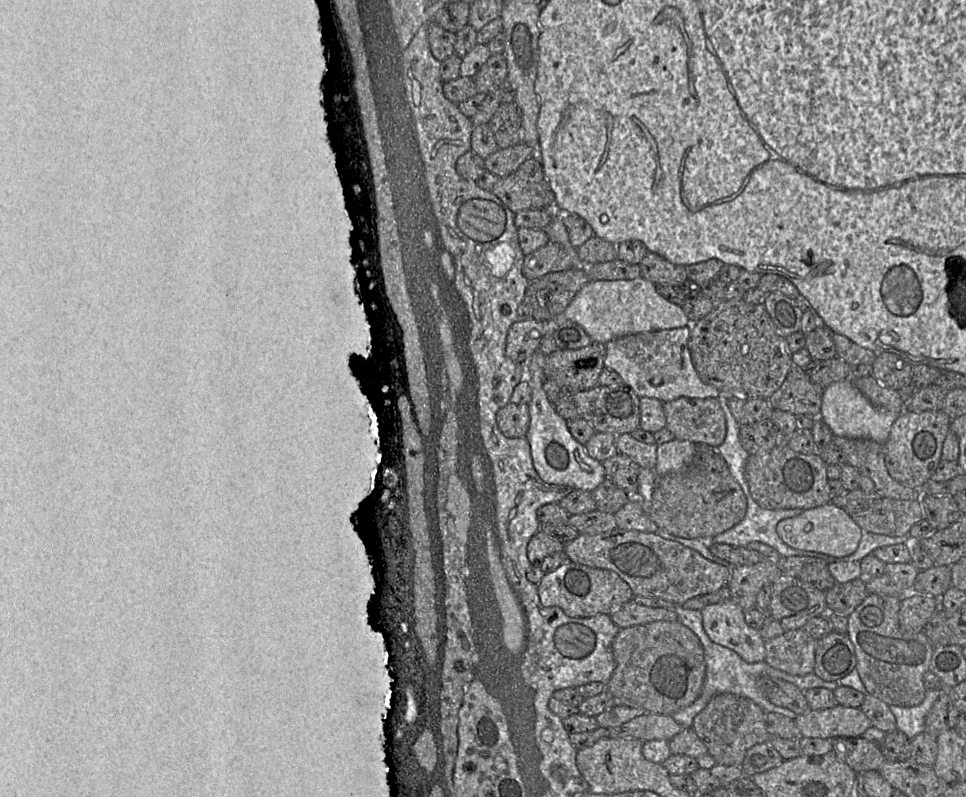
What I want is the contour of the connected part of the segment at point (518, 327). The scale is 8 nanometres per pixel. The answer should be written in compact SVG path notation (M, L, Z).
M534 318L528 320L517 320L508 329L506 336L505 354L512 361L526 364L529 357L543 344L545 335L545 323Z

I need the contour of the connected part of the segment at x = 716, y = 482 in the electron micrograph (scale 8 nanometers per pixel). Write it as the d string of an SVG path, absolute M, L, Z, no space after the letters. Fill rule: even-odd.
M699 445L692 464L685 470L655 476L655 484L650 499L639 498L644 513L660 528L686 539L707 539L727 531L737 525L747 511L747 500L740 485L732 477L725 459L717 448Z

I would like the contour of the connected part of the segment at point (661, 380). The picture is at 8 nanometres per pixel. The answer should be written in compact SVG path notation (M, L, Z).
M691 325L626 335L607 343L604 367L617 372L623 383L640 398L657 398L669 402L680 397L718 398L720 391L699 378L690 356L688 342Z

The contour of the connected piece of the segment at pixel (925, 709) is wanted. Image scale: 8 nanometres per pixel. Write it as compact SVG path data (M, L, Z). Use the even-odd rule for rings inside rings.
M926 690L925 698L918 706L901 707L889 705L896 718L897 729L904 732L910 740L924 732L926 730L926 716L942 692L948 692L948 690Z

